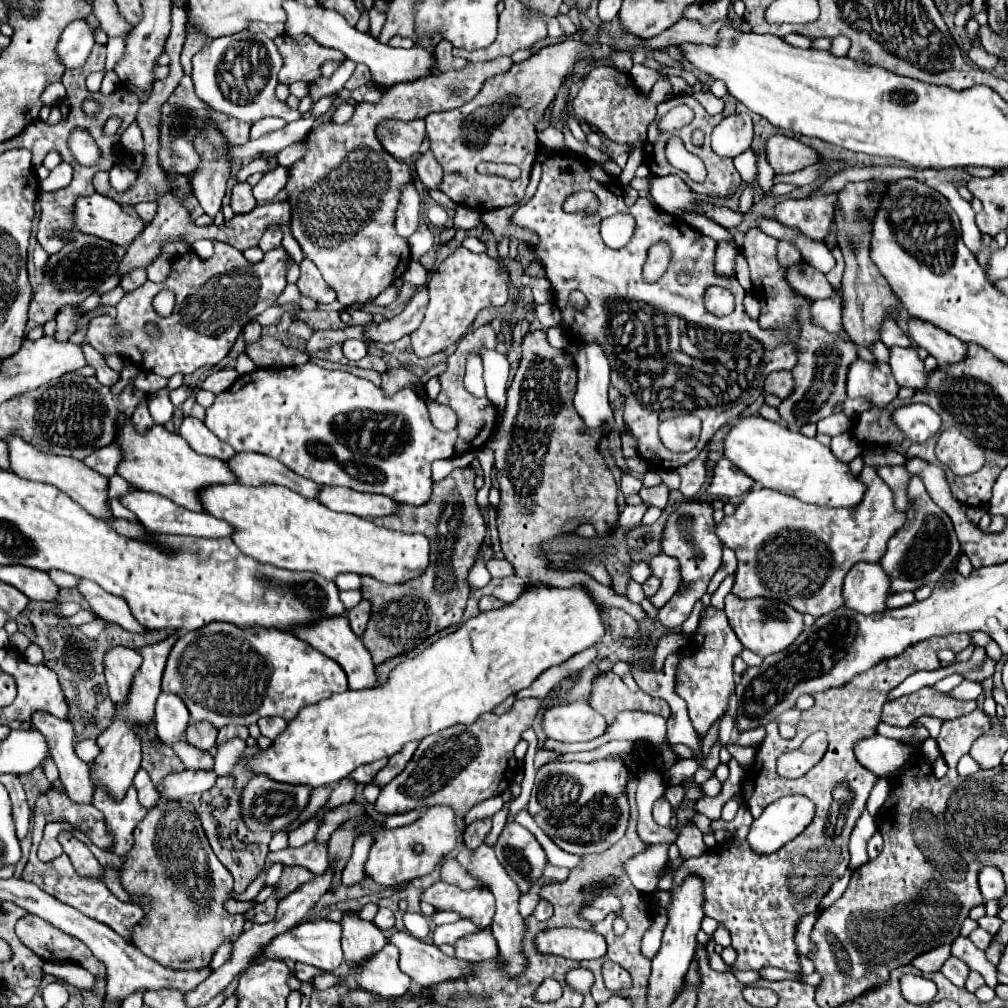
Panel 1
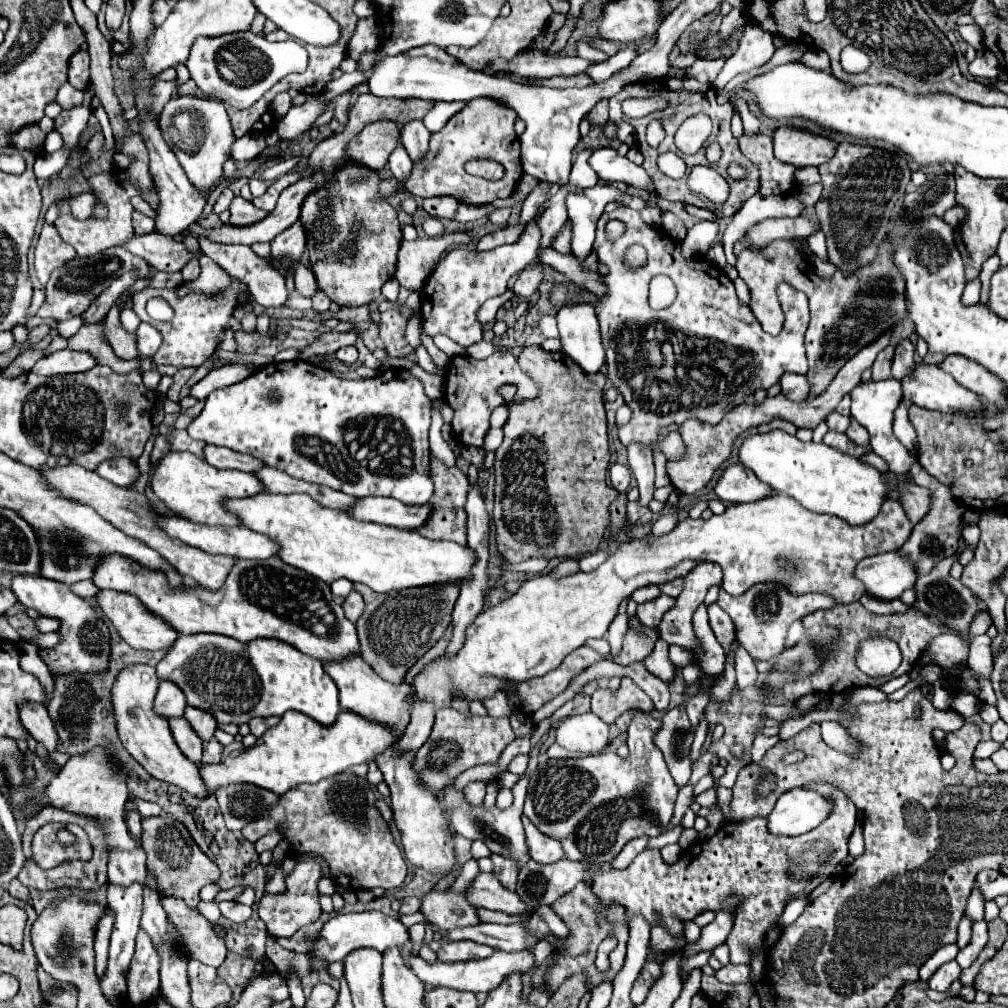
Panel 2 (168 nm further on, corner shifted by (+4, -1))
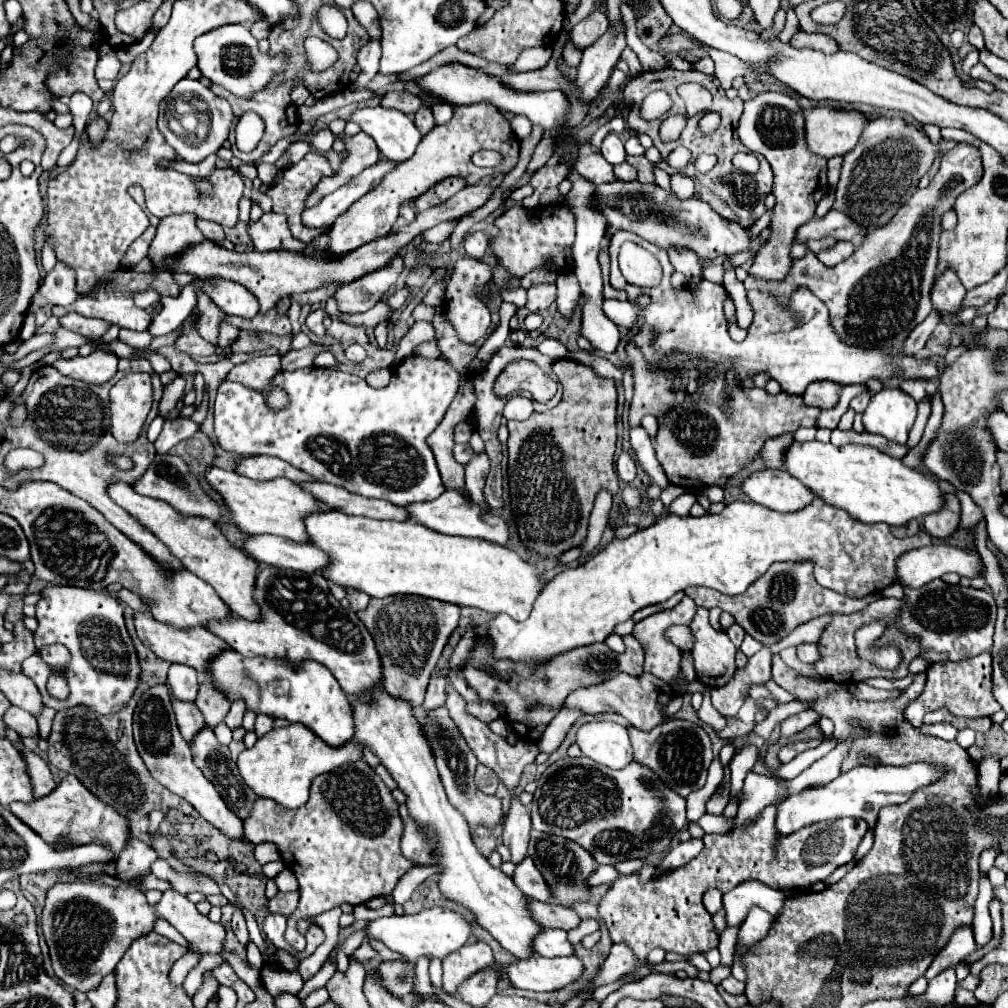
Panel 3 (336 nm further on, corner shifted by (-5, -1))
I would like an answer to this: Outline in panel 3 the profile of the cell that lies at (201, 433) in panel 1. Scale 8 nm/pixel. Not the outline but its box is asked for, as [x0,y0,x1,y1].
[235,456,313,484]

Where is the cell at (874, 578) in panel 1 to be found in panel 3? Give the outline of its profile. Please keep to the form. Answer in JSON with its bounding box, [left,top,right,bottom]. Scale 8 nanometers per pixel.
[895,544,981,588]

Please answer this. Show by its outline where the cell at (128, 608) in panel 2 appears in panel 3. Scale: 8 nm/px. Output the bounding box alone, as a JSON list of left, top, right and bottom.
[133,612,229,672]

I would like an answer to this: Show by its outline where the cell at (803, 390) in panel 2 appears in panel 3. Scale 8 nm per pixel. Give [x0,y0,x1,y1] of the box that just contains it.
[803,382,839,408]

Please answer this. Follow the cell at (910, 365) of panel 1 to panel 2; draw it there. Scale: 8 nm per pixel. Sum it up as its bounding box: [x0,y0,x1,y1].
[902,364,988,418]

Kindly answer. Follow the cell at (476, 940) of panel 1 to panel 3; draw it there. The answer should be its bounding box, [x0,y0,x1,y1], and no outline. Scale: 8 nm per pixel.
[443,942,493,994]

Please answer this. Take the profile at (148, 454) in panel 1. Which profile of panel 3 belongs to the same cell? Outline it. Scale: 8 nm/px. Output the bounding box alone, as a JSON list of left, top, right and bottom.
[205,466,319,542]

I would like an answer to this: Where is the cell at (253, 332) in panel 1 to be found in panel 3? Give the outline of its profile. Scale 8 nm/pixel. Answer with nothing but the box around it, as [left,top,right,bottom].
[203,278,259,318]

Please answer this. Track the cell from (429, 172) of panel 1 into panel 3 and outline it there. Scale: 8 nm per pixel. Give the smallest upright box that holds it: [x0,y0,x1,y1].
[415,108,435,136]

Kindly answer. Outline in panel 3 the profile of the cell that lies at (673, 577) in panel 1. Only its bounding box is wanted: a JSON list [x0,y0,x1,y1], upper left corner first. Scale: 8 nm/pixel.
[633,596,707,694]

